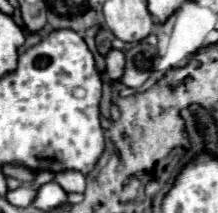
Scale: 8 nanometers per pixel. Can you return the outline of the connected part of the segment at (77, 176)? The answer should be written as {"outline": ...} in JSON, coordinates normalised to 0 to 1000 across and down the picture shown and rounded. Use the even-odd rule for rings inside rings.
{"outline":[[[284,798],[257,817],[257,854],[303,892],[303,901],[385,901],[385,817],[349,798]]]}

